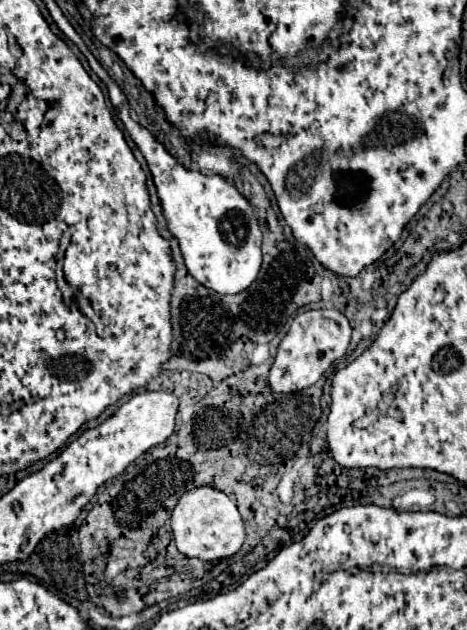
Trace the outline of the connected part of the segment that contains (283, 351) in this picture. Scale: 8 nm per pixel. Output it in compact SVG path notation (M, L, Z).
M311 309L299 313L289 333L283 337L275 363L269 373L269 385L275 393L297 393L321 379L321 375L345 355L351 339L351 325L337 309Z

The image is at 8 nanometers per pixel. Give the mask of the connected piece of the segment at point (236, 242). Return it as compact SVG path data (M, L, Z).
M130 117L121 120L139 151L143 153L153 183L157 187L163 215L169 221L169 231L177 237L189 273L205 287L235 295L247 289L261 267L261 231L249 201L235 189L235 185L219 175L203 175L187 171L173 159L155 137Z

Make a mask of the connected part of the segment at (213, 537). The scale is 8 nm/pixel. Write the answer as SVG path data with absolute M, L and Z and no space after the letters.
M197 487L195 491L183 495L173 511L171 525L177 549L187 557L197 557L203 561L231 557L241 549L245 541L243 519L235 503L225 493L213 487Z

